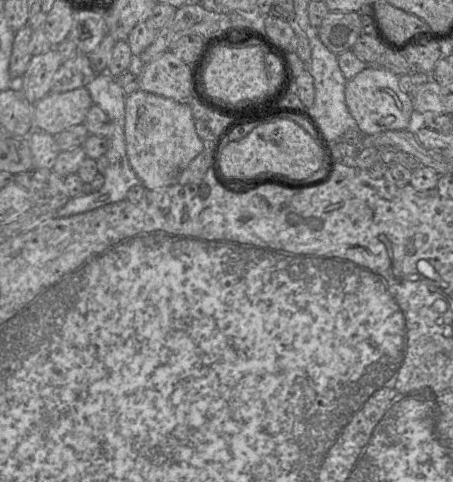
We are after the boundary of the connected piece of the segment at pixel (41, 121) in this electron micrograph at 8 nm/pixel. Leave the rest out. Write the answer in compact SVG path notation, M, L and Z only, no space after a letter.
M86 87L66 92L50 92L33 105L34 128L53 136L83 124L92 98Z

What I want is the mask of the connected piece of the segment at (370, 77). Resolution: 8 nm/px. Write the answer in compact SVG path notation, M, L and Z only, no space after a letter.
M367 66L348 80L345 86L345 102L358 129L364 135L412 127L412 97L401 89L399 76L383 67Z

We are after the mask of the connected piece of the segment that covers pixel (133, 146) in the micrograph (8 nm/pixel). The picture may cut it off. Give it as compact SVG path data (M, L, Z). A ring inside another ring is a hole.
M143 90L126 96L125 141L130 166L146 190L162 189L174 181L178 174L204 150L204 142L195 129L195 119L187 101L175 101Z

